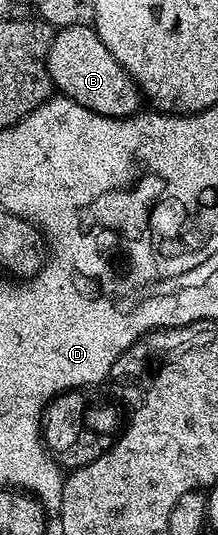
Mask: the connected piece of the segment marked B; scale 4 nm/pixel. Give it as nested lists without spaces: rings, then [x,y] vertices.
[[[79,22],[55,31],[46,59],[50,83],[61,95],[101,116],[133,116],[143,107],[144,97],[124,66],[100,42],[89,23]]]

